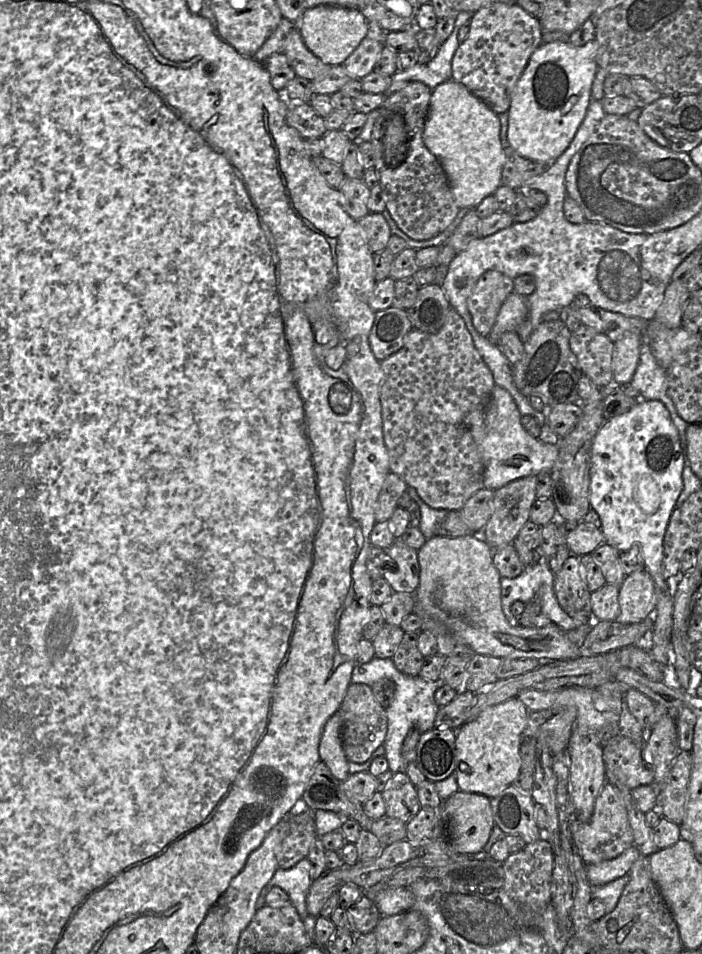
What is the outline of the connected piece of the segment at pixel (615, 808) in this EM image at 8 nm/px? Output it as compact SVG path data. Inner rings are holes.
M608 782L604 784L595 800L593 814L588 821L579 820L574 810L571 833L586 865L614 859L634 845L627 810L620 792L614 785Z

